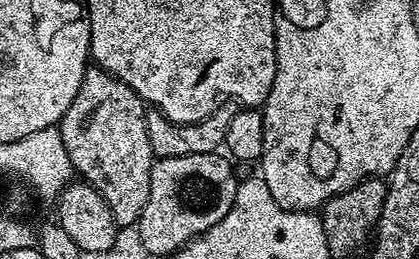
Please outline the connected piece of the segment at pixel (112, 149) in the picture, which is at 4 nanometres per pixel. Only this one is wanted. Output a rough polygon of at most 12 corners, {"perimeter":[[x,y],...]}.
{"perimeter":[[82,110],[60,123],[79,179],[119,227],[148,204],[156,159],[141,110]]}

